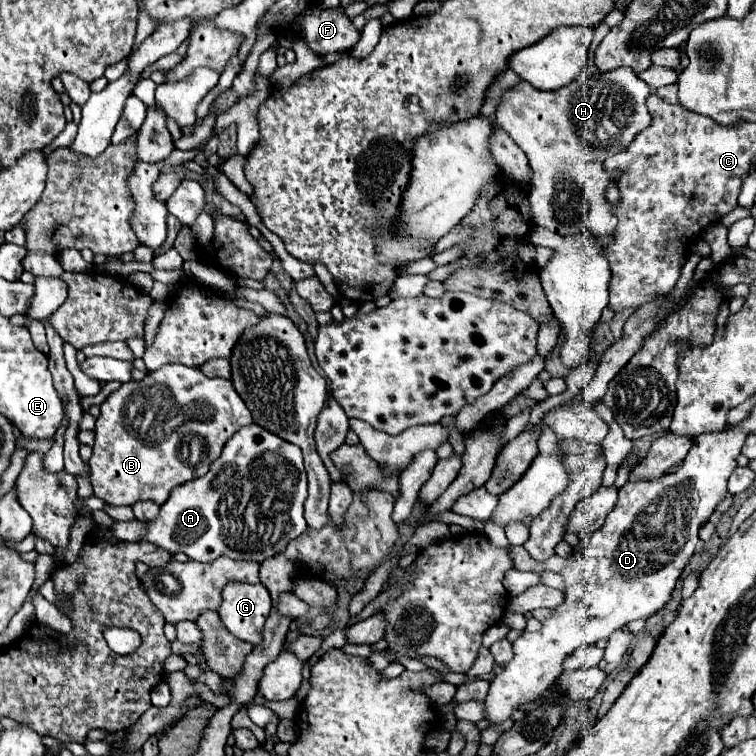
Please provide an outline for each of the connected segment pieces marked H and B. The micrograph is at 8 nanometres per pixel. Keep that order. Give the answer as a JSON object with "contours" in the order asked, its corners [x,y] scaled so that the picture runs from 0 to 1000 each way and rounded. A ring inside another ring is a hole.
{"contours":[[[[820,89],[804,97],[786,97],[786,99],[775,99],[772,94],[754,112],[735,120],[714,120],[706,118],[701,110],[690,107],[690,112],[675,118],[664,128],[664,136],[653,155],[659,165],[664,165],[664,171],[696,202],[701,221],[706,226],[698,258],[706,298],[741,308],[743,313],[749,311],[762,313],[772,306],[783,311],[810,311],[817,290],[812,287],[810,274],[799,261],[799,250],[804,239],[812,237],[812,231],[802,229],[796,216],[804,205],[812,205],[825,194],[831,194],[833,187],[860,165],[862,155],[852,136],[857,126],[860,115],[833,89]]],[[[217,483],[214,488],[209,488],[209,491],[204,491],[204,493],[196,493],[188,504],[164,507],[159,515],[153,515],[151,520],[146,520],[143,528],[135,533],[135,549],[132,549],[130,557],[127,557],[127,586],[124,586],[124,599],[122,599],[122,604],[119,604],[119,620],[122,620],[119,639],[122,639],[122,644],[124,644],[124,655],[132,657],[132,660],[138,660],[138,663],[146,665],[146,668],[177,668],[177,665],[190,663],[190,660],[198,660],[198,663],[206,663],[209,668],[214,668],[214,665],[222,660],[225,649],[228,649],[233,642],[241,642],[241,639],[254,636],[254,634],[259,634],[259,631],[267,631],[267,628],[275,623],[278,612],[291,604],[299,583],[302,583],[315,567],[320,567],[323,562],[331,562],[331,560],[333,560],[331,544],[325,541],[323,530],[315,525],[307,504],[302,504],[302,501],[278,501],[278,499],[272,499],[262,485]],[[254,583],[265,586],[267,594],[270,594],[270,602],[267,602],[267,607],[259,612],[259,618],[251,618],[251,589],[254,589]]]]}

